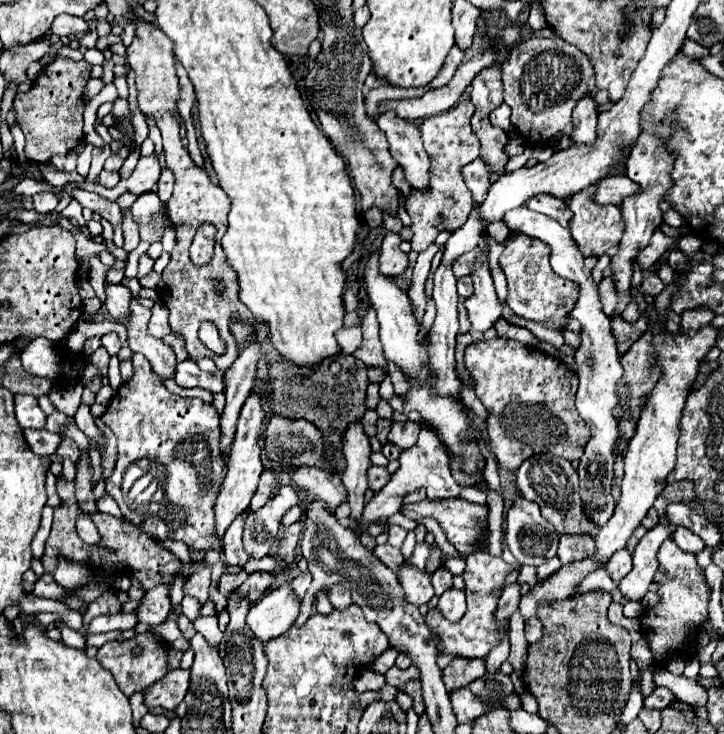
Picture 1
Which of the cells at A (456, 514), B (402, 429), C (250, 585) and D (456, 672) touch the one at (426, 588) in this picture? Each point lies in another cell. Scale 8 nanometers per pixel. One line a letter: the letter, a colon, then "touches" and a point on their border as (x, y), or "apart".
A: apart
B: apart
C: apart
D: apart

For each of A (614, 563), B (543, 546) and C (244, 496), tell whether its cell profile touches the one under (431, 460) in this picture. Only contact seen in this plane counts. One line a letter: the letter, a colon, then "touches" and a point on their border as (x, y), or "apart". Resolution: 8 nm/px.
A: apart
B: apart
C: apart

